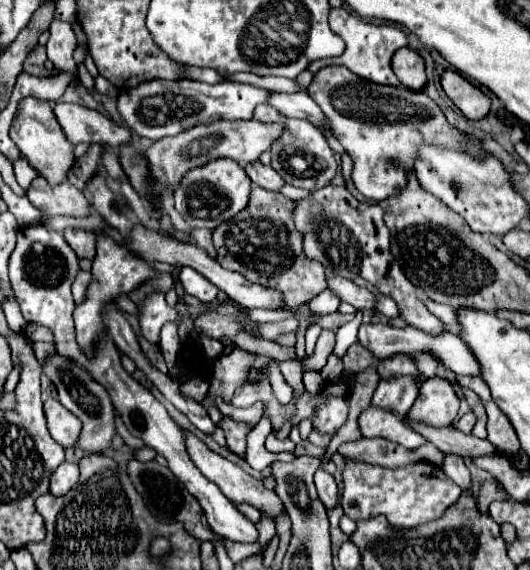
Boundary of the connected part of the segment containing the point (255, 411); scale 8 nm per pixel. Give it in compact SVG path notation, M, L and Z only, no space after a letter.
M216 396L214 398L214 404L216 404L216 408L222 412L222 414L228 414L228 416L232 416L234 420L244 420L244 422L248 422L248 424L258 424L258 420L264 416L264 412L266 412L266 402L262 402L262 400L258 400L258 402L254 402L252 406L248 406L248 408L238 408L238 406L232 406L232 404L228 404L228 402L224 402L220 396Z

